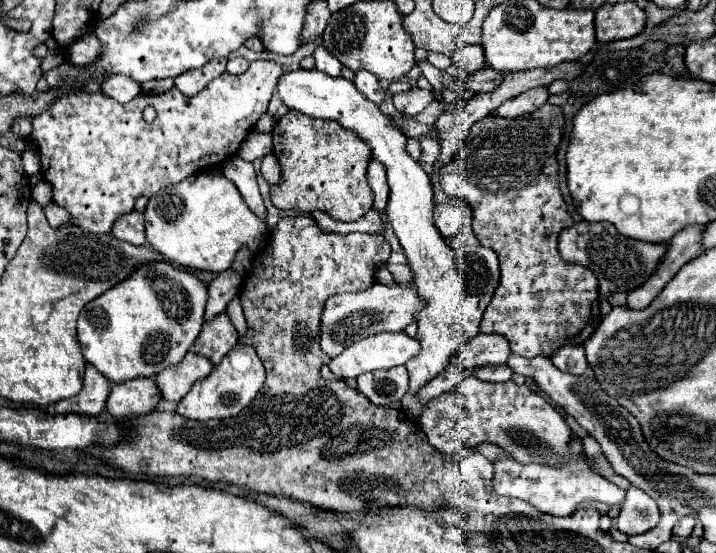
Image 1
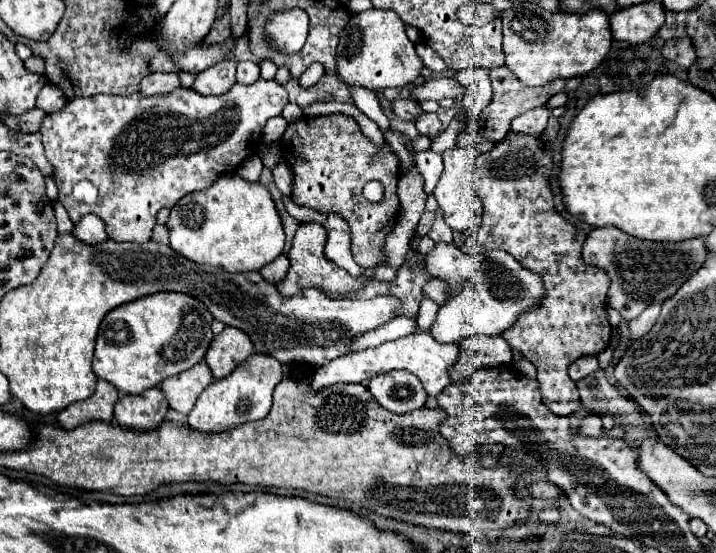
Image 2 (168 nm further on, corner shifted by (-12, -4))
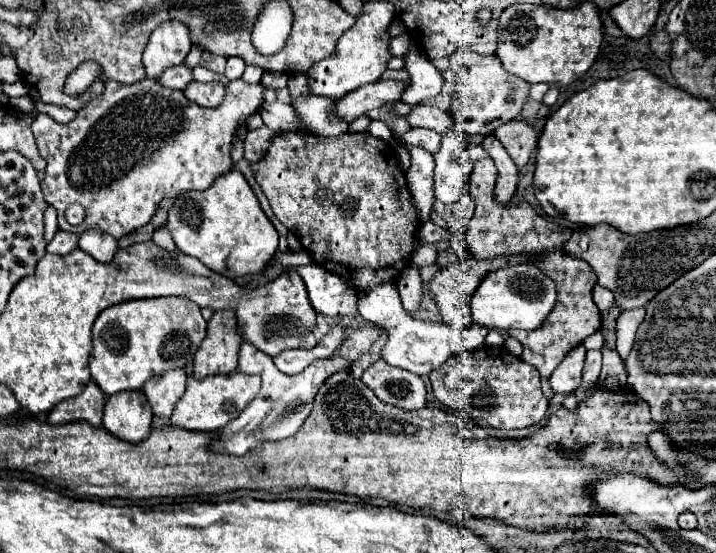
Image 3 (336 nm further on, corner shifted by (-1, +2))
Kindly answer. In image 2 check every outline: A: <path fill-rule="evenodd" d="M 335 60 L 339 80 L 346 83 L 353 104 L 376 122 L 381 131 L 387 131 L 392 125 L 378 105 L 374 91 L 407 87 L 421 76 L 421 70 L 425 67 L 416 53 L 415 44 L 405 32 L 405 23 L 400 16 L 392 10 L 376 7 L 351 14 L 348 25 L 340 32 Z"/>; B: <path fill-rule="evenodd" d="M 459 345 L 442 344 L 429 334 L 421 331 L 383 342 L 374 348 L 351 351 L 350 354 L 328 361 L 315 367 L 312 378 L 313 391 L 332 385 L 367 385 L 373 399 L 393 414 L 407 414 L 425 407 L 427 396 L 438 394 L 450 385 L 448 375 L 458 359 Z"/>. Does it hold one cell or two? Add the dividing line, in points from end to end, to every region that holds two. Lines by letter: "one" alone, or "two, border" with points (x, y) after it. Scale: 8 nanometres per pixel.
A: two, border (346, 83), (367, 87), (373, 91)
B: two, border (366, 384), (372, 377), (380, 373), (400, 368), (413, 373), (419, 379), (427, 395)

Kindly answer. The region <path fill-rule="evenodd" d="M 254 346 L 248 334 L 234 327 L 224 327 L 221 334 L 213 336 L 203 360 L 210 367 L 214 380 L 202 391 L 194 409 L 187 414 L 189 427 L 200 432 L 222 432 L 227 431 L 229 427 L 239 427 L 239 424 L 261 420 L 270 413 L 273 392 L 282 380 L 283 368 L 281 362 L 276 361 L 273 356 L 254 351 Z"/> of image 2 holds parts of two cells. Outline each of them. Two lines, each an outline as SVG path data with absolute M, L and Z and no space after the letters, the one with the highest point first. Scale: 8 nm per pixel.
M224 327L221 334L213 336L203 360L210 367L214 379L224 378L230 375L238 364L241 364L254 352L254 346L255 344L248 334L238 328Z
M254 351L230 375L214 379L206 386L194 409L187 414L188 426L200 432L222 432L229 427L239 427L239 424L261 420L270 413L273 392L282 377L281 362L276 361L273 356Z

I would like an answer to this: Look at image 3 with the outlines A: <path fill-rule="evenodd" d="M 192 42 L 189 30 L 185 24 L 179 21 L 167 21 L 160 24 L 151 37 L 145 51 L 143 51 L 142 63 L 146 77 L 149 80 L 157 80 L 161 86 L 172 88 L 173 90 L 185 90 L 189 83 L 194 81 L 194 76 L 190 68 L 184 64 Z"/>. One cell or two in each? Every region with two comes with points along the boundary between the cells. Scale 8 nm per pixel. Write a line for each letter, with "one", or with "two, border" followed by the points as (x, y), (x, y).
A: two, border (183, 63), (167, 67), (158, 80)

